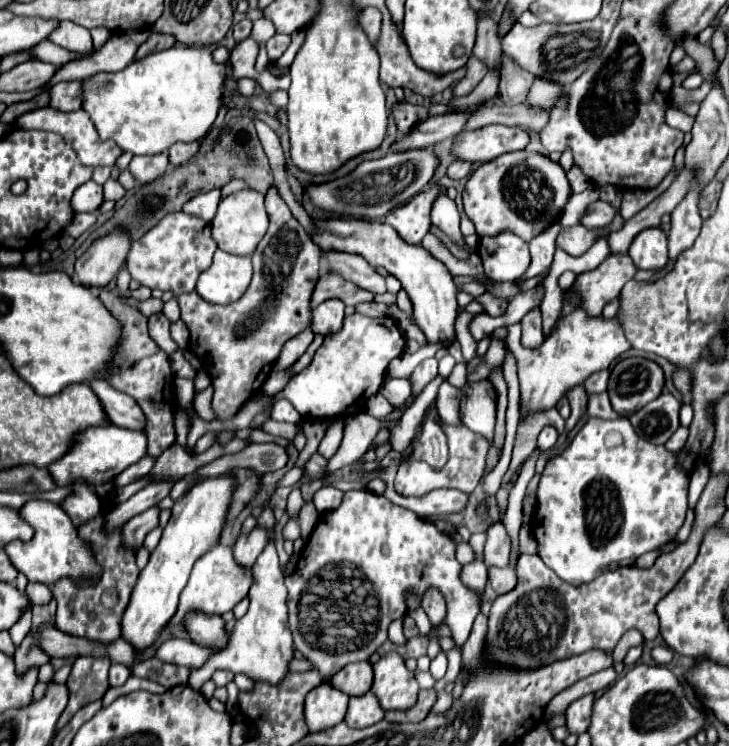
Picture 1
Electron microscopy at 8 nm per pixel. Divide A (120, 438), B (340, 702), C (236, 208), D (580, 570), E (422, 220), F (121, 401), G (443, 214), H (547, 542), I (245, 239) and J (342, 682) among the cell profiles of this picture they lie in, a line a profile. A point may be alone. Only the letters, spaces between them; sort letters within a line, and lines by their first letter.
A
B
C I
D H
E
F
G
J

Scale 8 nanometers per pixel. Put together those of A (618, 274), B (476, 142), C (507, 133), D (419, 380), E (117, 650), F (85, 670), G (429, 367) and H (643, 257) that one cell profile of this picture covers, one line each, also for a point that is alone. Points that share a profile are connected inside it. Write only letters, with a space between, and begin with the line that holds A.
A
B C
D G
E
F
H

